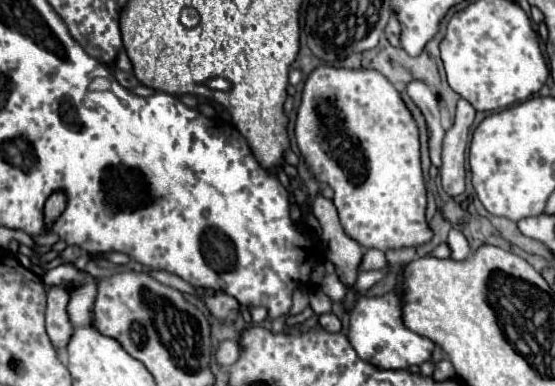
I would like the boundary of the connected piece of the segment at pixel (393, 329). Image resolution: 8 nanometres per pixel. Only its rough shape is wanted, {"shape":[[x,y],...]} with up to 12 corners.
{"shape":[[403,295],[361,297],[351,345],[377,369],[431,359],[403,323]]}

